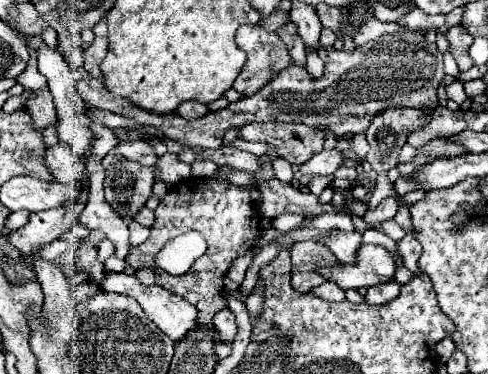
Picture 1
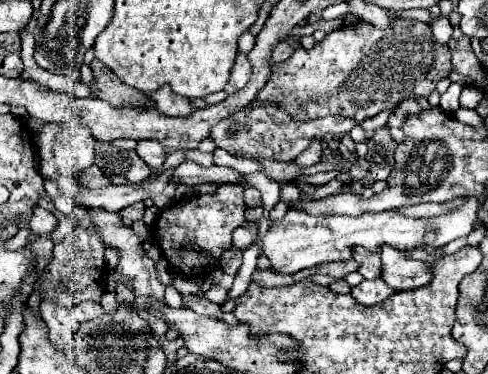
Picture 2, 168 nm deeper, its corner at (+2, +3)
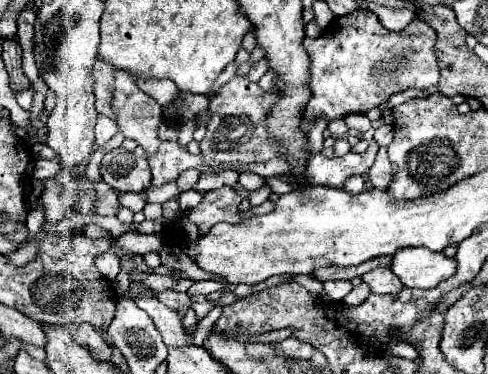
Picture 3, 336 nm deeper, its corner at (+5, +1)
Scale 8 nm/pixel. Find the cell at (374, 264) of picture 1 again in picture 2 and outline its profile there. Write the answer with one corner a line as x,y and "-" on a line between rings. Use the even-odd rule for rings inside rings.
382,246
382,280
394,290
412,290
430,282
428,262
410,260
404,256
404,250
396,250
392,246

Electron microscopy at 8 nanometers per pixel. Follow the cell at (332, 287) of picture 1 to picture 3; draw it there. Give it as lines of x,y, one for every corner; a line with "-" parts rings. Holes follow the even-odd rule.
325,282
323,288
325,288
325,292
327,292
335,302
339,302
343,296
347,296
347,292
349,292
353,286
351,286
351,282

